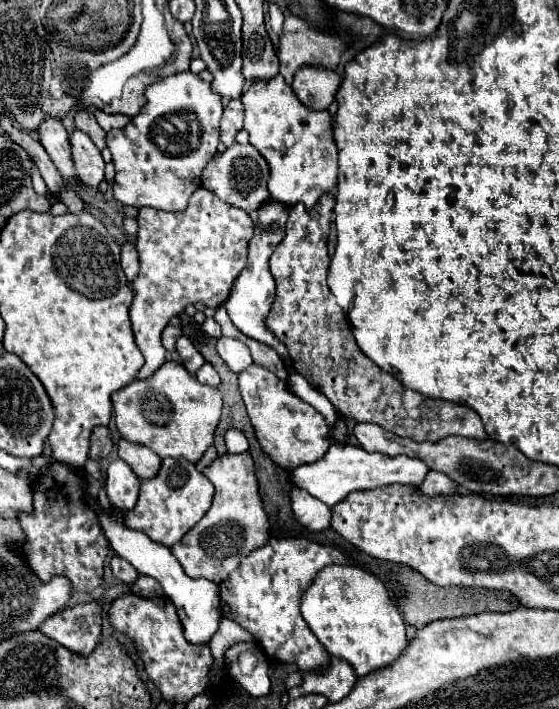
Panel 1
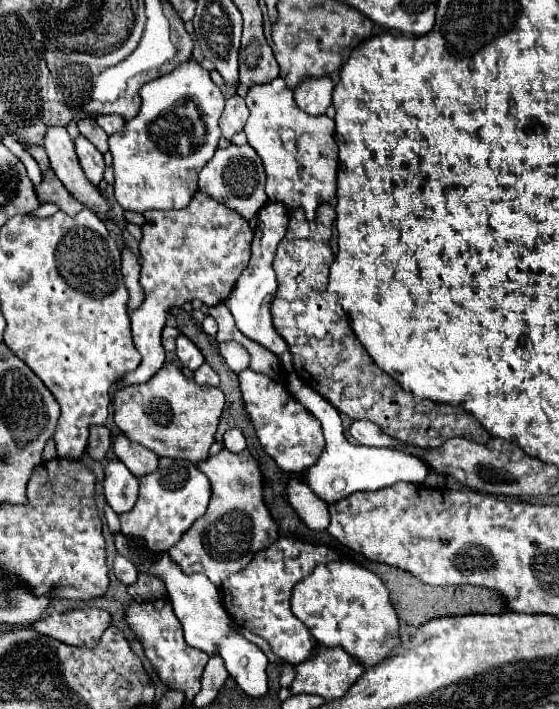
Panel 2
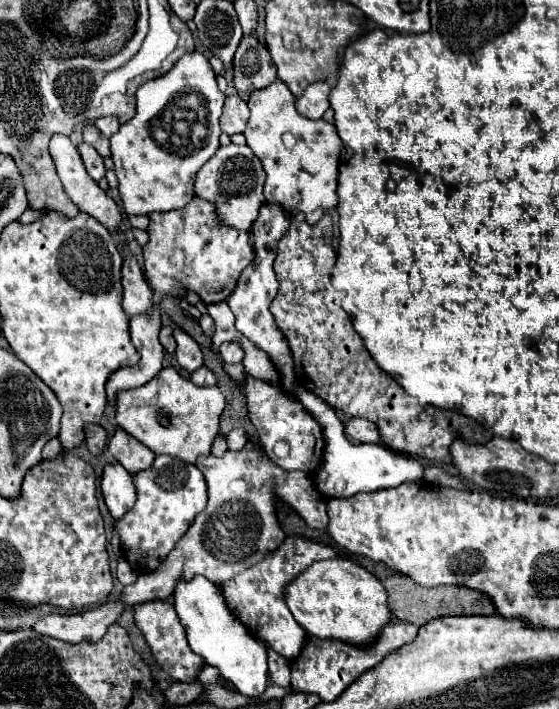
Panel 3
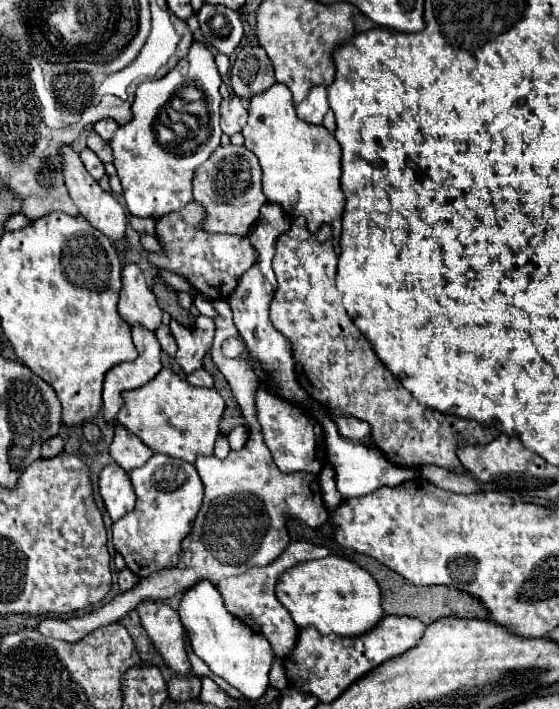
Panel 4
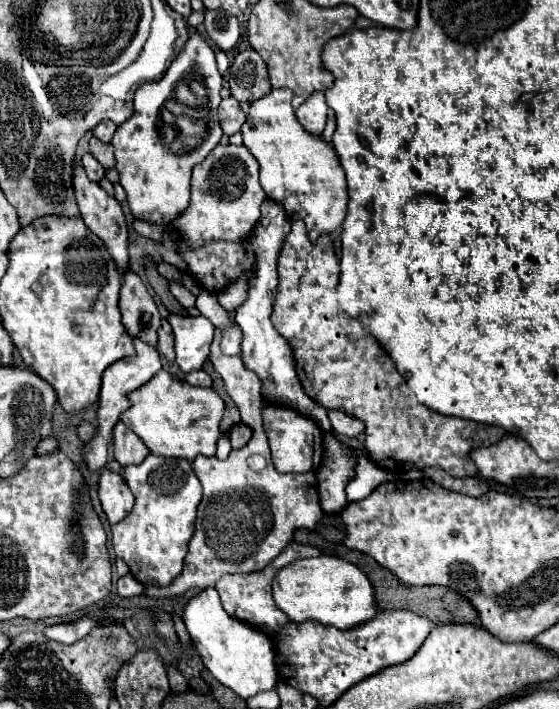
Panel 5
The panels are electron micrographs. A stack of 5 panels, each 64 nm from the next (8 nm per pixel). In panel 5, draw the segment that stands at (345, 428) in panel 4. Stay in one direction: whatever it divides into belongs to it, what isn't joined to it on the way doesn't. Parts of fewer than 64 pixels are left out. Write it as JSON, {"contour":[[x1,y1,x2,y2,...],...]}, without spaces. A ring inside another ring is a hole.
{"contour":[[328,410,328,418,332,424,334,434,344,436,344,438,356,438,360,432,364,432,364,424,352,416,348,416,346,412,340,410]]}

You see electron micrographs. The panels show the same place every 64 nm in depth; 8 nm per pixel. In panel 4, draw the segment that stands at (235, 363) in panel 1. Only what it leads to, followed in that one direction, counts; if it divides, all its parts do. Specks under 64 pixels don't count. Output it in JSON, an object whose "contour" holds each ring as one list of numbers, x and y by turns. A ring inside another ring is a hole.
{"contour":[[228,338,222,344,222,354,228,356,228,358,238,358,238,356,242,356,244,350,246,350,246,346,240,338]]}

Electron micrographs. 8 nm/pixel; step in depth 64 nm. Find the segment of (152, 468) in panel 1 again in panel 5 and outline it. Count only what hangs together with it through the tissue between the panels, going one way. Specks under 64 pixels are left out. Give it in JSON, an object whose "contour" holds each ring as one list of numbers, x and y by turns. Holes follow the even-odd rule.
{"contour":[[122,422,114,426,114,458,122,466,140,464,148,454,150,450,146,444,130,428,126,428]]}

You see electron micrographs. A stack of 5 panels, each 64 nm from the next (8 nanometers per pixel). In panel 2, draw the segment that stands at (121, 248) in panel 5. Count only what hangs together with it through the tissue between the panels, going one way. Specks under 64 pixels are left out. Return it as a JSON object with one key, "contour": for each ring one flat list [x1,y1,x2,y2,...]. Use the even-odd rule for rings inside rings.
{"contour":[[48,128,48,134,44,138,44,148,50,158,50,166,60,178,60,182,66,186,66,190,80,200,88,210,92,210,96,216,100,216,104,222,112,220,110,216,110,202,100,194,98,186,92,186,88,178,84,176,84,170,80,168,80,162,76,160,74,142,70,140,66,128]]}

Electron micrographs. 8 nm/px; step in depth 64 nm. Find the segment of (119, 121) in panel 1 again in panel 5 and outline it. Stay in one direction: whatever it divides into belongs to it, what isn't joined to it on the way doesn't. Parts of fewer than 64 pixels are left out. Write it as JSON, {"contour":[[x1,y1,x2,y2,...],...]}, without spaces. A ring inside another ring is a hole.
{"contour":[[110,120,100,122,100,124,92,130,92,134,94,134,98,140,102,140,104,144,108,144,108,142,112,140,114,132,116,132,116,124,114,124,114,122,110,122]]}

